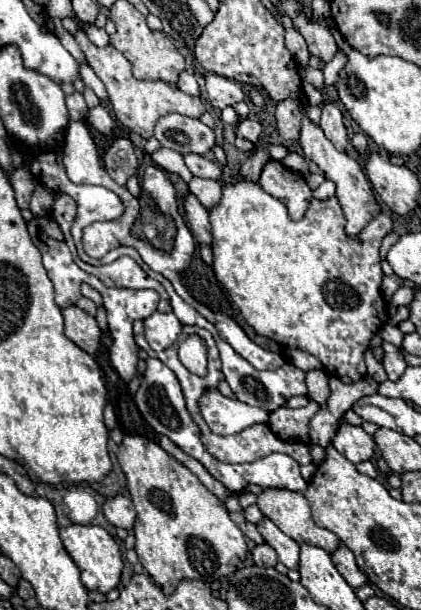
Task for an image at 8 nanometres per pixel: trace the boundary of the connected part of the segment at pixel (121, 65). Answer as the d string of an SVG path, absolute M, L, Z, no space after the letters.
M77 31L75 39L77 39L79 47L83 49L89 65L97 73L97 77L105 83L117 121L121 125L125 125L127 129L131 129L133 133L141 135L143 139L149 139L153 135L153 127L155 127L157 119L163 117L163 115L181 113L185 117L199 119L205 113L205 105L203 105L201 97L191 97L191 95L179 91L175 87L169 87L165 81L139 81L139 79L135 79L131 75L131 63L113 45L107 45L105 49L99 49L87 39L87 35L83 31Z

